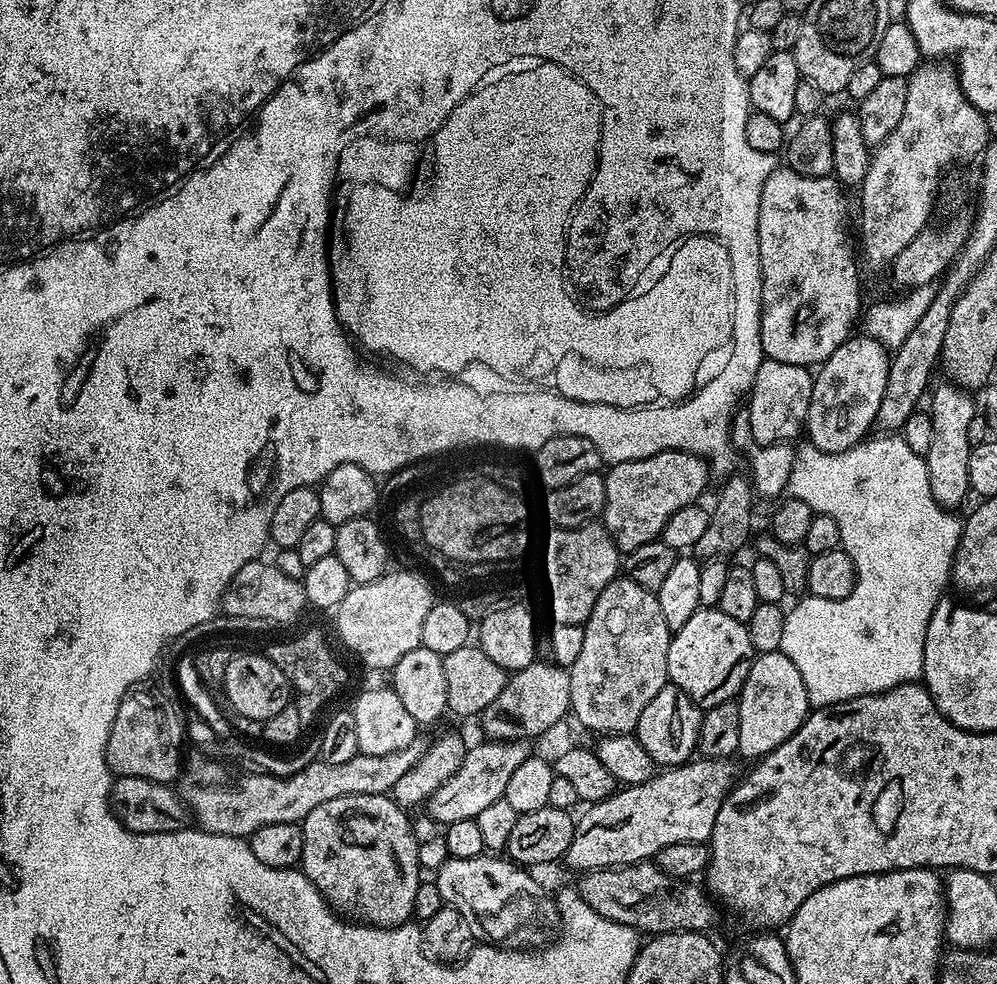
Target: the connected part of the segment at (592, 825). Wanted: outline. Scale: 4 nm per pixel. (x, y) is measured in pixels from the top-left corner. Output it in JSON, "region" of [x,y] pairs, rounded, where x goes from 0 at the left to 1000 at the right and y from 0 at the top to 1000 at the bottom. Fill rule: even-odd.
{"region":[[[695,770],[689,776],[667,779],[644,797],[631,797],[623,800],[614,808],[593,818],[586,830],[578,833],[576,852],[570,861],[568,877],[579,882],[579,887],[594,886],[601,882],[617,882],[621,879],[653,875],[668,860],[676,856],[713,855],[714,845],[720,831],[724,815],[739,796],[740,785],[733,771],[715,772],[713,770]]]}

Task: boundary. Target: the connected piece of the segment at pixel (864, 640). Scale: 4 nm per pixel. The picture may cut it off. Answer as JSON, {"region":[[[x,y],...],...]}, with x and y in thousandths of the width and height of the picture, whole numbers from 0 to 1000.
{"region":[[[879,441],[879,444],[876,442],[874,445],[868,445],[863,448],[863,450],[856,453],[856,455],[851,455],[847,459],[825,459],[820,455],[815,455],[813,453],[804,454],[799,458],[798,468],[795,474],[795,481],[792,482],[790,494],[789,494],[789,503],[791,505],[798,505],[803,507],[804,510],[808,510],[812,513],[815,519],[818,522],[823,524],[831,524],[837,526],[841,530],[841,539],[843,540],[843,556],[846,557],[849,563],[853,563],[853,567],[857,571],[859,576],[859,600],[857,605],[850,610],[819,610],[815,609],[814,614],[806,614],[803,618],[790,618],[789,626],[787,628],[787,636],[785,639],[785,647],[781,662],[784,662],[788,665],[788,669],[792,669],[792,673],[796,673],[796,677],[800,677],[800,685],[804,685],[804,693],[808,693],[808,705],[810,706],[811,716],[815,721],[819,720],[831,720],[835,715],[843,715],[847,711],[856,711],[862,707],[872,707],[873,705],[881,705],[882,703],[891,703],[894,699],[900,699],[906,695],[918,695],[924,690],[927,686],[927,662],[929,661],[929,636],[933,636],[933,628],[937,624],[937,620],[941,616],[943,610],[948,609],[949,603],[947,602],[953,598],[953,590],[955,589],[955,572],[959,566],[959,560],[961,559],[961,551],[963,550],[963,544],[967,538],[964,525],[959,525],[960,521],[958,519],[949,517],[939,509],[937,502],[935,501],[933,494],[933,482],[931,481],[931,470],[928,464],[917,461],[917,457],[913,457],[913,453],[909,453],[906,442],[903,441]]]}

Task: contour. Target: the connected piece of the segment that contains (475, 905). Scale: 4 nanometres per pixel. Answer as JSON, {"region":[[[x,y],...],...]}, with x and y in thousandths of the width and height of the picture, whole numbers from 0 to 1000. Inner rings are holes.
{"region":[[[486,868],[475,872],[450,872],[435,886],[435,895],[448,922],[461,926],[470,938],[477,953],[485,957],[501,957],[508,963],[541,965],[559,950],[563,942],[562,924],[559,916],[550,912],[550,907],[533,890],[533,885],[515,878],[497,868]]]}

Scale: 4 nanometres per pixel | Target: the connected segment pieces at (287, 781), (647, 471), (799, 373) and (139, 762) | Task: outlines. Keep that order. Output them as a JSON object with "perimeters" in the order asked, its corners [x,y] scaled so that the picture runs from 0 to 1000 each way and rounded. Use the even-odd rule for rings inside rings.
{"perimeters":[[[[418,754],[407,758],[407,762],[395,762],[395,766],[360,767],[351,770],[351,774],[338,776],[312,774],[293,789],[273,789],[254,784],[253,789],[247,790],[242,797],[229,793],[224,775],[193,766],[190,772],[188,769],[187,779],[180,790],[179,804],[196,836],[204,845],[248,852],[263,839],[275,839],[275,835],[304,835],[315,819],[323,819],[323,815],[331,815],[334,811],[347,811],[351,807],[392,806],[395,795],[416,778],[425,762],[426,757]]],[[[672,457],[652,465],[613,473],[606,484],[608,514],[605,532],[623,558],[633,559],[651,553],[665,542],[666,536],[684,514],[703,507],[712,485],[712,472],[694,459]]],[[[769,364],[756,380],[754,397],[748,403],[752,435],[758,451],[773,453],[797,448],[797,443],[807,438],[814,403],[815,379],[804,371],[792,371]]],[[[133,701],[120,711],[118,726],[114,726],[114,738],[110,738],[110,750],[106,754],[106,774],[116,789],[150,791],[159,797],[172,798],[183,785],[181,759],[187,756],[186,733],[162,708],[140,702]]]]}

